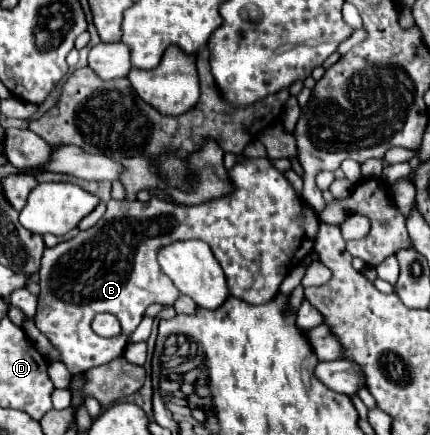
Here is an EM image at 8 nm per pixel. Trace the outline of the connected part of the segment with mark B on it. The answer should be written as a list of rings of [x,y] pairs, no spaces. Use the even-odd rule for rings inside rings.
[[[248,158],[236,164],[230,170],[230,178],[236,190],[228,196],[218,200],[210,200],[200,206],[172,206],[158,198],[150,198],[148,204],[138,200],[124,202],[124,200],[110,200],[106,206],[106,214],[98,220],[96,226],[90,230],[78,232],[72,240],[60,242],[54,248],[44,250],[42,268],[40,268],[40,296],[38,296],[38,310],[34,322],[38,330],[60,350],[62,362],[70,370],[70,374],[88,372],[94,366],[106,364],[118,356],[122,356],[126,348],[128,336],[136,330],[142,322],[146,308],[150,304],[174,304],[180,292],[174,288],[172,280],[160,270],[158,266],[158,250],[174,242],[174,234],[178,232],[178,240],[204,240],[216,260],[220,262],[228,288],[232,296],[246,300],[248,304],[266,304],[270,302],[286,278],[286,274],[296,268],[314,248],[314,240],[318,234],[318,216],[314,210],[294,192],[288,178],[274,168],[268,158]],[[100,312],[114,314],[122,324],[122,334],[116,338],[100,338],[92,332],[90,324],[92,318]]]

